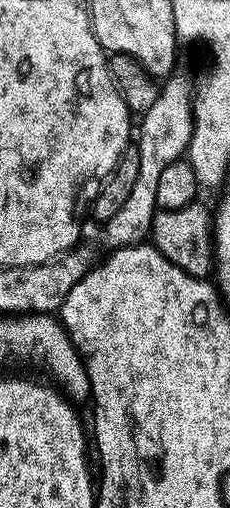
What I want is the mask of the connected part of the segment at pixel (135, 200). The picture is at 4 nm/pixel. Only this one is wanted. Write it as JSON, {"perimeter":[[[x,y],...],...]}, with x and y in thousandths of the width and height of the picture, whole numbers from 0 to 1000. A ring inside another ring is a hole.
{"perimeter":[[[743,148],[700,161],[687,193],[635,222],[613,224],[617,248],[591,254],[591,291],[609,305],[609,344],[591,344],[591,360],[557,384],[539,407],[487,423],[439,445],[443,467],[478,486],[535,482],[613,482],[648,469],[661,431],[687,411],[678,400],[678,366],[696,360],[696,343],[730,329],[730,321],[796,315],[826,291],[826,274],[843,256],[843,224],[835,220],[835,159],[809,152]]]}

